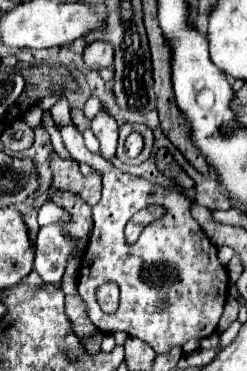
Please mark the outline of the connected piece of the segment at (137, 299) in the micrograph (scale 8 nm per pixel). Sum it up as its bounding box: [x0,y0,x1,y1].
[50,98,230,354]

